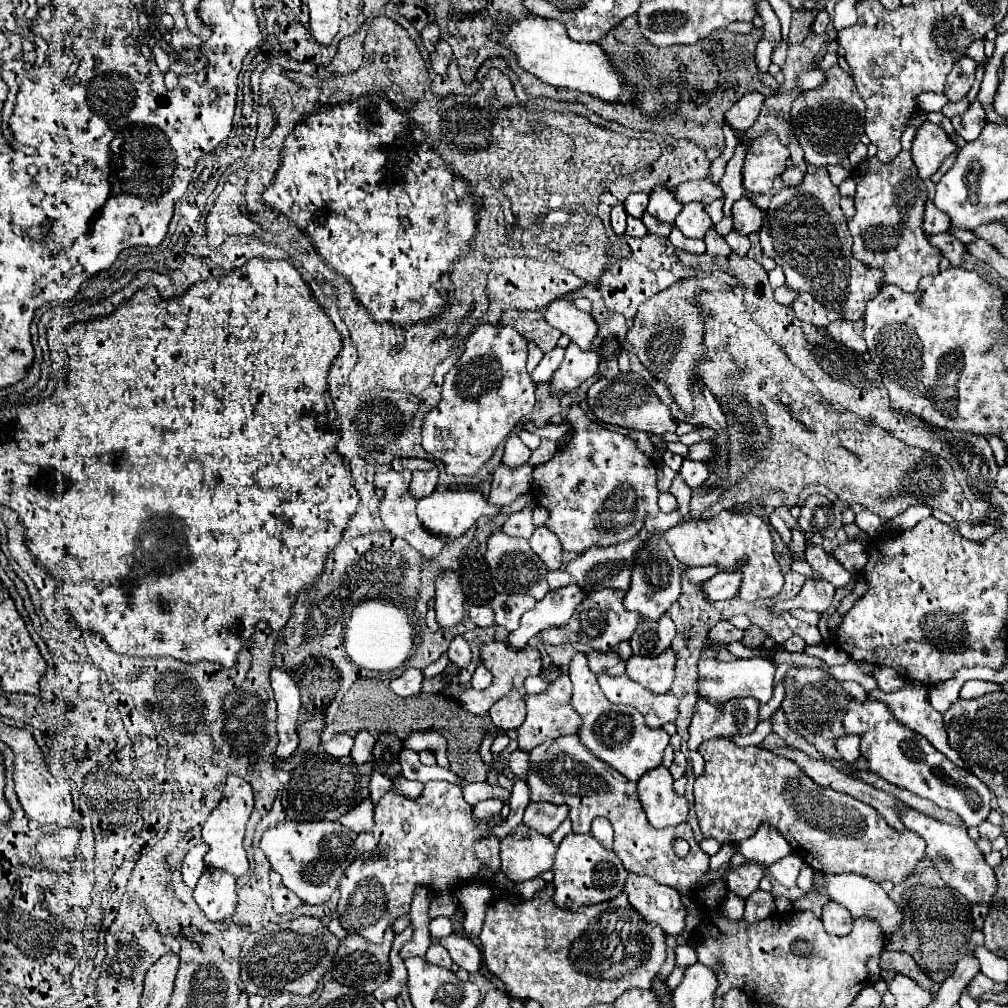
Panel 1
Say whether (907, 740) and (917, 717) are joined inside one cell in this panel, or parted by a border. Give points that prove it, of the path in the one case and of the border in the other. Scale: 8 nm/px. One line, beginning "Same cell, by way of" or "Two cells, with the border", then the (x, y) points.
Two cells, with the border (868, 698), (878, 700), (883, 706), (889, 707), (890, 713), (902, 725), (925, 737), (940, 753), (951, 759), (958, 767), (967, 768)

